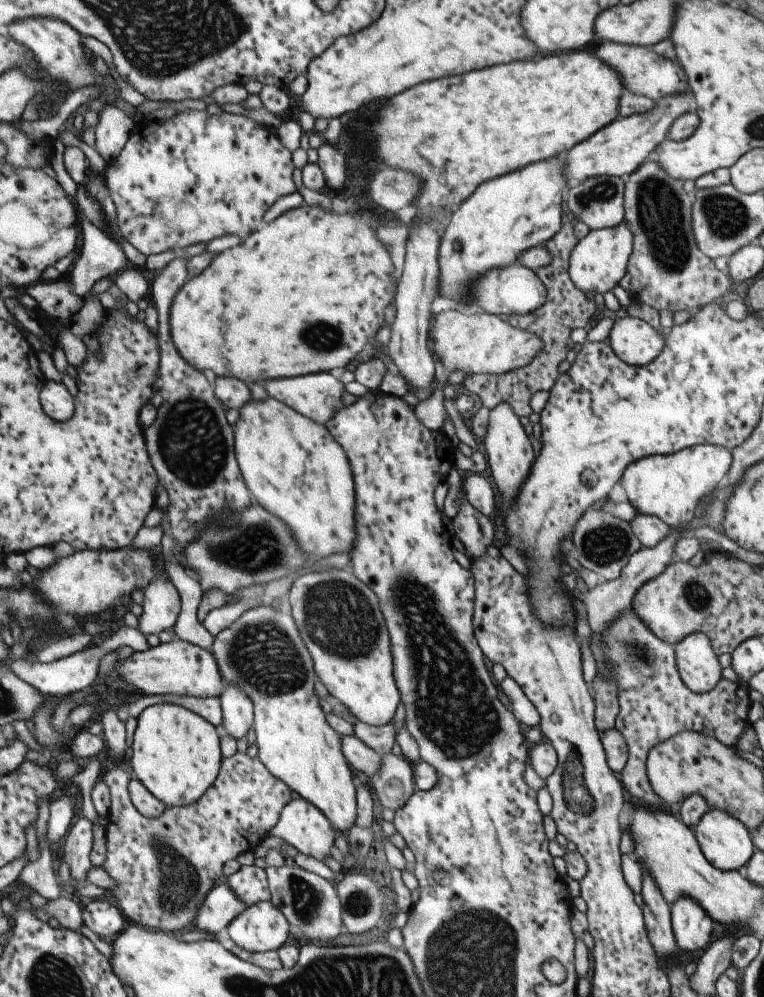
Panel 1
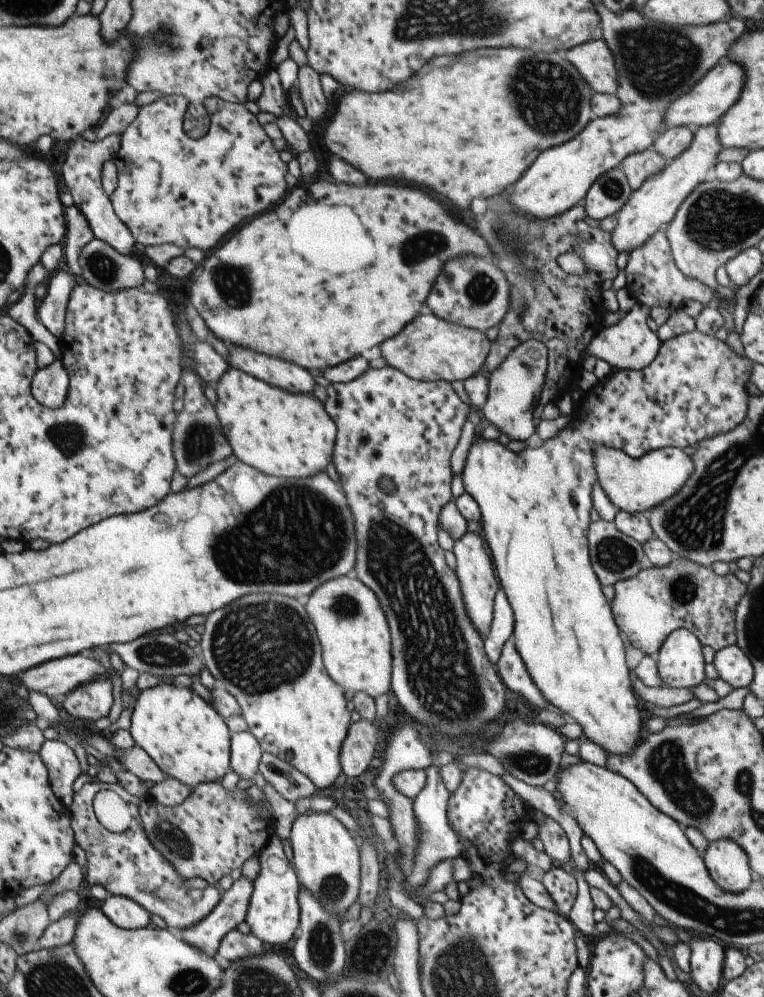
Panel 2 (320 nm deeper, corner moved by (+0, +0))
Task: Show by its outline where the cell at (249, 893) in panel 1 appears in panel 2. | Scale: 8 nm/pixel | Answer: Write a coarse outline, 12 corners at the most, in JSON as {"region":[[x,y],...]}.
{"region":[[241,877],[178,936],[209,956],[246,921],[254,882]]}

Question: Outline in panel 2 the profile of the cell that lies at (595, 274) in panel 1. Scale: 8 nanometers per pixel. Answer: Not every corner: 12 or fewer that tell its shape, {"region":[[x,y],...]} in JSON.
{"region":[[716,123],[631,191],[610,241],[619,252],[665,228],[722,149]]}

